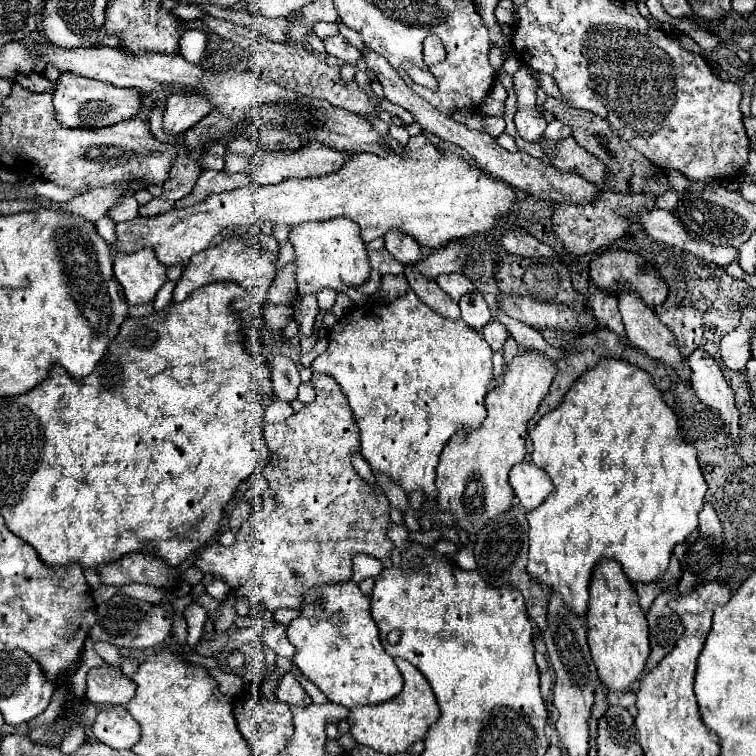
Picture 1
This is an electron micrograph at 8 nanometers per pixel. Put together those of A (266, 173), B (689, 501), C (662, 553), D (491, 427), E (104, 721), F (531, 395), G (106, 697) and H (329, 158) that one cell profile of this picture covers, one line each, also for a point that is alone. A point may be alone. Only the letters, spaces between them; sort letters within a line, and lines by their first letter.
A H
B C
D F
E
G

